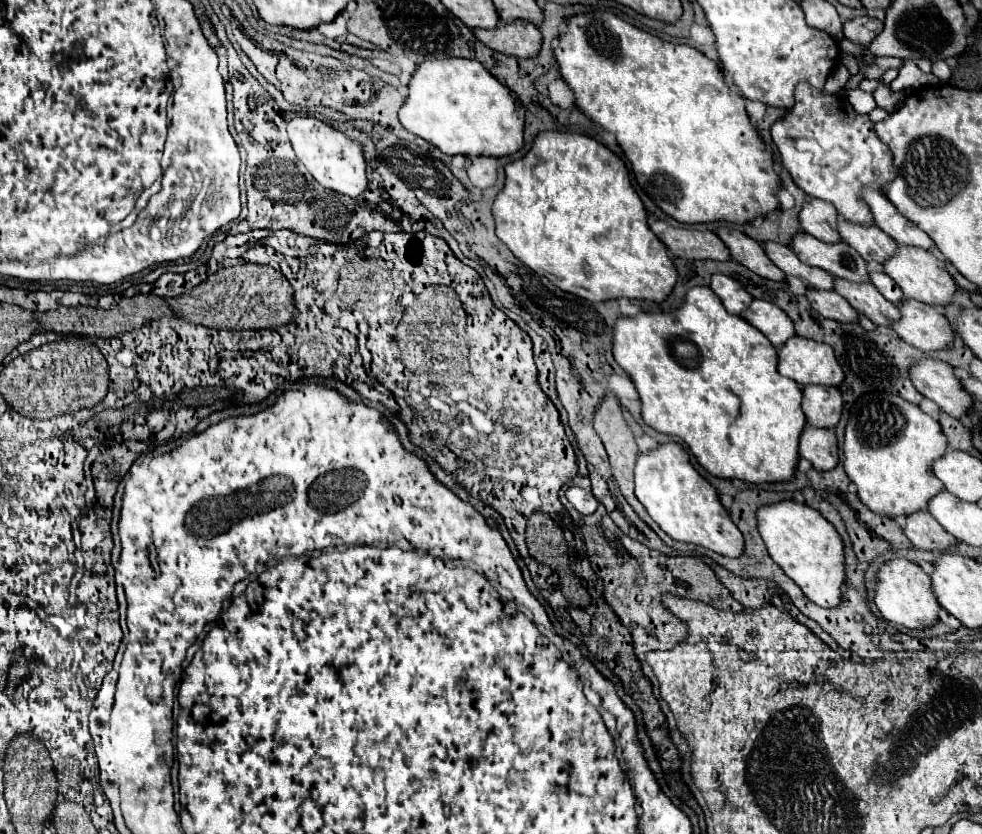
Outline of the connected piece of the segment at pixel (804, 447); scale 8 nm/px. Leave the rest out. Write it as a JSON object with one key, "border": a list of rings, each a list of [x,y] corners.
{"border":[[[808,425],[800,439],[800,457],[808,459],[818,471],[832,471],[838,465],[836,433]]]}

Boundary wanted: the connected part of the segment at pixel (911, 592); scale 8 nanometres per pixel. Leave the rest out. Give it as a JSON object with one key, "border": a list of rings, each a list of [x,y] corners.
{"border":[[[892,559],[884,563],[878,571],[878,587],[876,587],[876,607],[882,617],[890,623],[898,623],[908,629],[924,629],[938,623],[938,615],[942,611],[934,591],[930,577],[908,559]]]}

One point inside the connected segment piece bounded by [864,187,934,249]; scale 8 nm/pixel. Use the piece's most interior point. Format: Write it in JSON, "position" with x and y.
{"position":[905,232]}

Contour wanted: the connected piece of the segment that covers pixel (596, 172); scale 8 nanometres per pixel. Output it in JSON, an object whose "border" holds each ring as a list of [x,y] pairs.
{"border":[[[544,131],[536,137],[532,149],[528,151],[526,157],[516,159],[512,163],[508,163],[506,167],[506,185],[500,191],[500,195],[494,201],[492,213],[496,219],[496,235],[498,239],[522,261],[526,263],[532,271],[546,275],[550,279],[550,283],[554,283],[558,289],[578,295],[586,301],[608,301],[608,299],[644,299],[644,301],[656,301],[662,303],[668,299],[668,295],[674,291],[674,285],[678,281],[678,271],[674,267],[674,261],[668,257],[668,249],[666,245],[650,231],[648,227],[648,213],[638,197],[638,193],[634,191],[630,177],[628,177],[628,169],[624,165],[622,159],[618,159],[608,147],[604,147],[602,143],[580,135],[580,133],[554,133],[554,131]]]}

